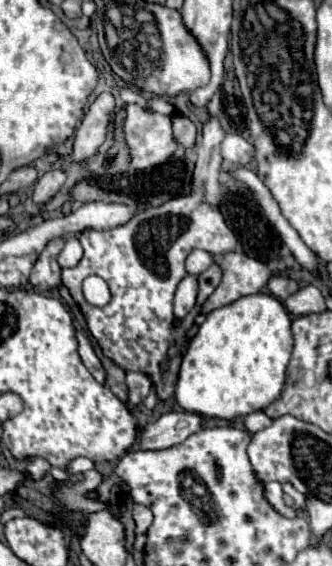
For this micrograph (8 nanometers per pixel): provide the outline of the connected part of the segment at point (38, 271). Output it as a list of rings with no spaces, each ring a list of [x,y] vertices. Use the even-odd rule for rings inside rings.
[[[56,237],[38,255],[38,261],[32,269],[32,285],[42,293],[58,289],[62,285],[62,267],[58,265],[58,255],[64,249],[64,243],[66,241],[62,237]]]

